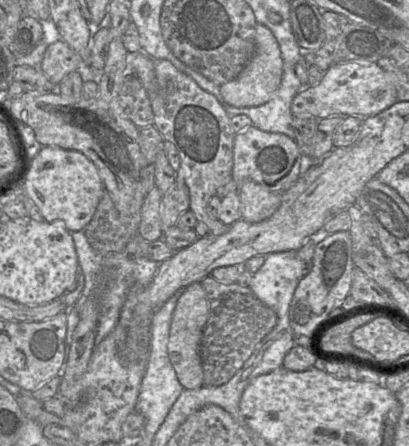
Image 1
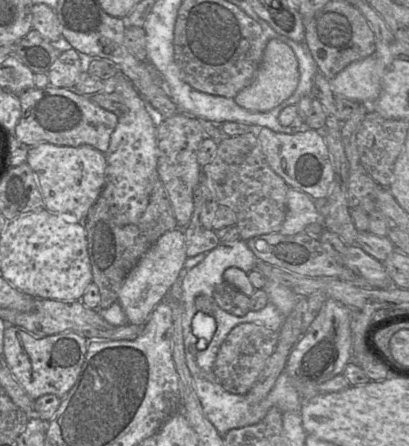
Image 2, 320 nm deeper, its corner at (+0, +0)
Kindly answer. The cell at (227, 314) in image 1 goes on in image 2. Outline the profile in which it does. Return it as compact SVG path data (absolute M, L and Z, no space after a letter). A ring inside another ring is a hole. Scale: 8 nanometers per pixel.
M241 323L229 332L221 344L212 372L217 382L233 394L247 394L273 354L279 333L254 323Z

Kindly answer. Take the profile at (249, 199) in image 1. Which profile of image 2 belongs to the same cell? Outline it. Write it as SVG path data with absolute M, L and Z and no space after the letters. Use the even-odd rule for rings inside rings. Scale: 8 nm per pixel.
M289 188L286 195L287 213L279 231L282 235L304 232L313 223L321 222L315 201L305 192Z

